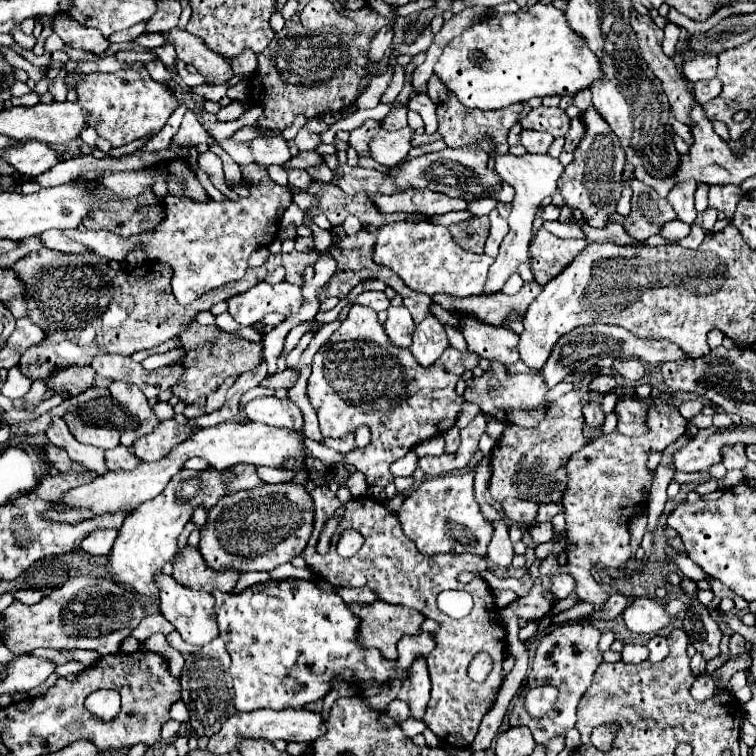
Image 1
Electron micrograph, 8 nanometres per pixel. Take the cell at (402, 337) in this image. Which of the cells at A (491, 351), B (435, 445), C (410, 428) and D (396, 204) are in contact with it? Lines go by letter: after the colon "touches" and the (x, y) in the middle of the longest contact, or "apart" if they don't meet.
A: apart
B: apart
C: touches (391, 341)
D: apart

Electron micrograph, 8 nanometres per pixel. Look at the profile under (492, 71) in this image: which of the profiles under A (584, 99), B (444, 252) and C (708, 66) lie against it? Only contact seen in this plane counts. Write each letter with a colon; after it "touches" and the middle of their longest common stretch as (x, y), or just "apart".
A: touches (580, 91)
B: apart
C: apart

